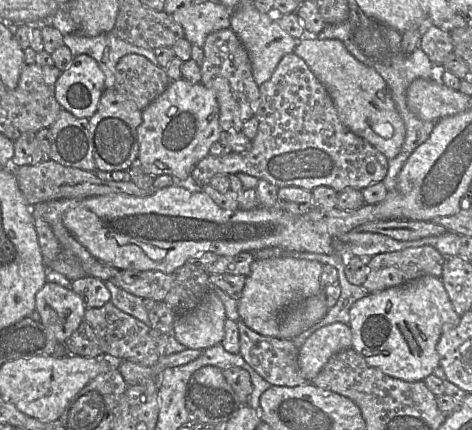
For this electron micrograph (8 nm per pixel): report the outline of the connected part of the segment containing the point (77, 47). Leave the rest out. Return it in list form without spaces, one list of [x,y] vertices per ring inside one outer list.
[[[112,32],[95,37],[67,34],[63,37],[63,44],[71,50],[74,57],[85,54],[97,61],[105,75],[106,89],[114,88],[116,66],[125,55],[138,54],[158,65],[154,50],[129,44],[117,38]]]

